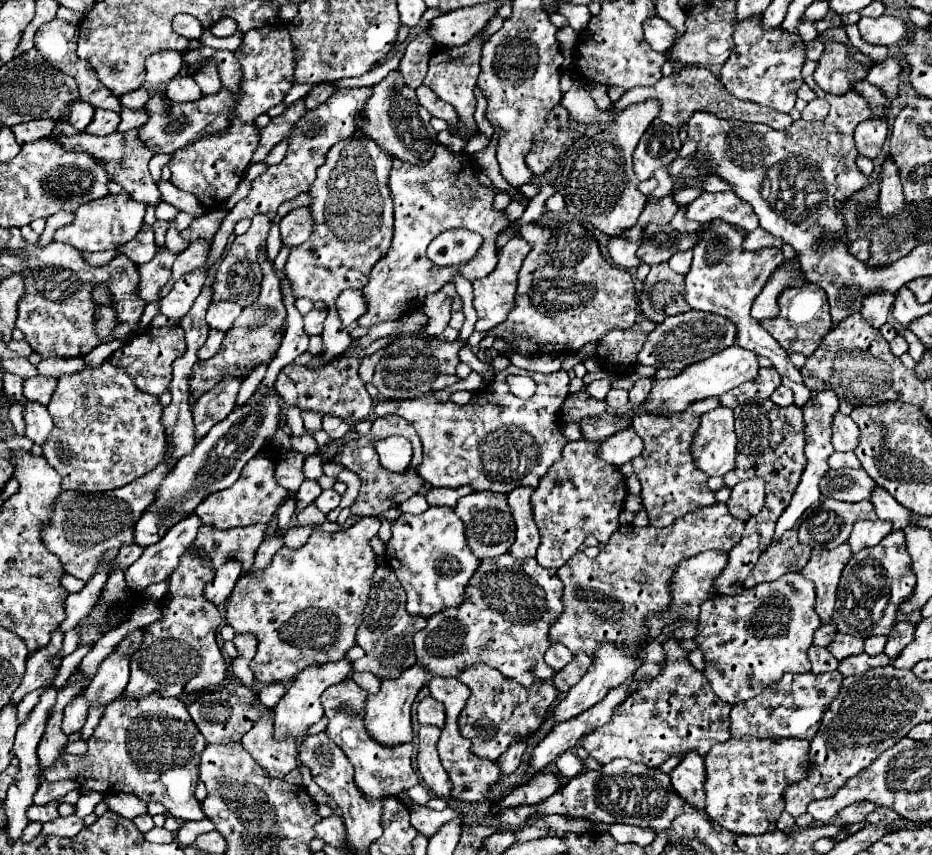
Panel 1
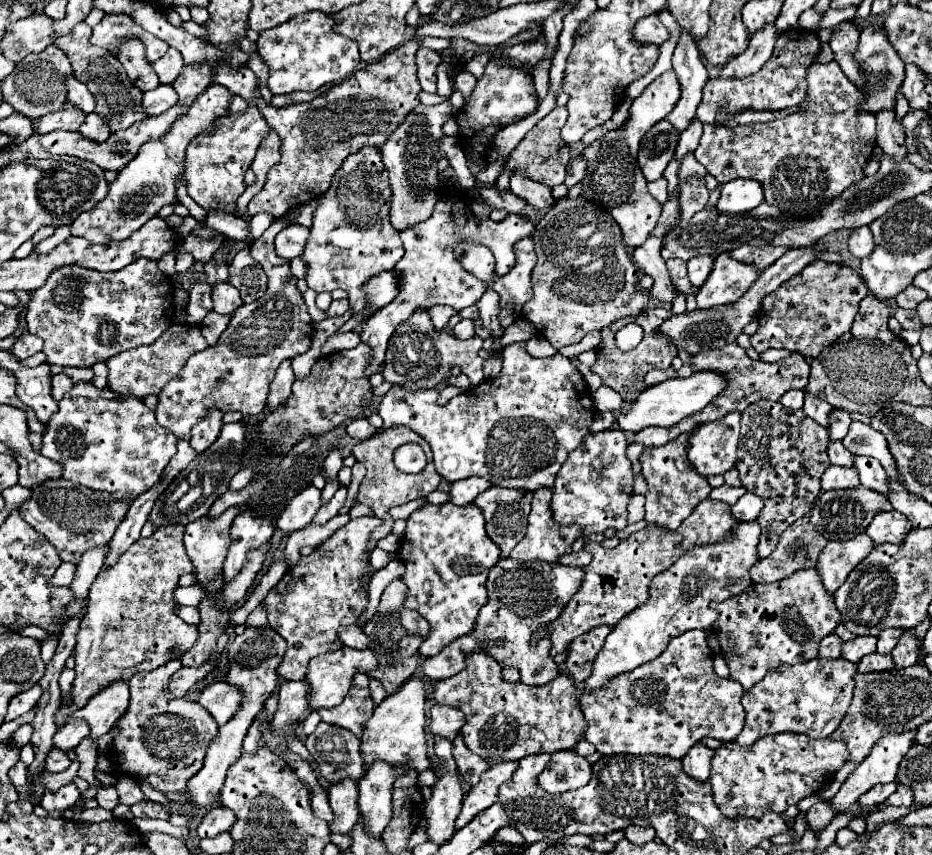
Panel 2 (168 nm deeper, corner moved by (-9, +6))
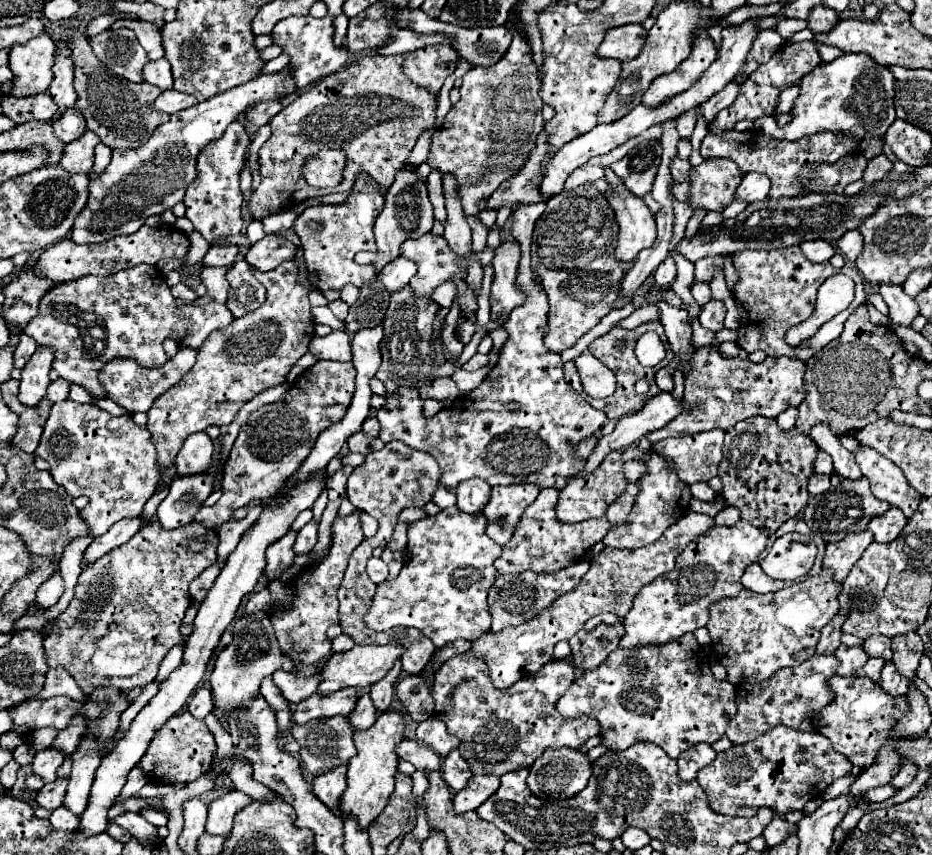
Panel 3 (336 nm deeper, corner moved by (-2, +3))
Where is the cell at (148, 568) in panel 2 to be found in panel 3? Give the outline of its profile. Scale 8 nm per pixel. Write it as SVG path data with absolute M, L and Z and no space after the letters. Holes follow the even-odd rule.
M154 519L146 523L140 533L128 541L128 545L120 545L120 549L112 549L112 553L106 553L96 563L84 567L78 577L74 599L58 617L52 635L44 637L48 665L64 665L86 695L92 695L94 689L100 687L116 687L126 693L132 687L144 687L152 683L166 653L174 645L184 643L180 623L190 605L188 583L218 559L216 545L218 537L208 533L202 525L190 523L186 527L168 531ZM192 537L212 537L212 541L204 551L192 553L188 551L188 539Z

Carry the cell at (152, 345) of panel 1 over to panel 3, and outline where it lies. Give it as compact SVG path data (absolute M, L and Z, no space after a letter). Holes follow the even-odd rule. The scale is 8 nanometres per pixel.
M180 347L178 353L166 361L166 365L160 365L156 369L144 369L142 365L136 365L136 361L128 361L128 359L108 361L108 365L100 369L100 383L104 385L106 397L110 397L114 403L118 403L126 411L130 413L148 411L154 399L160 397L172 385L176 385L180 377L194 367L194 363L196 363L196 349L188 349L188 347Z

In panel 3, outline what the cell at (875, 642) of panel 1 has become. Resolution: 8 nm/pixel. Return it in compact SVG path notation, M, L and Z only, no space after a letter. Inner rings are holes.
M880 635L868 637L862 647L864 647L868 657L882 657L884 661L892 659L892 649L890 649L892 647L892 639L890 637L880 637Z

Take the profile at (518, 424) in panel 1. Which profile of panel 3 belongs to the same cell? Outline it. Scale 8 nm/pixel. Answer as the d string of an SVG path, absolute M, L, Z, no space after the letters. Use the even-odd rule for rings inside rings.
M546 203L520 205L512 211L512 235L522 247L518 287L526 291L528 299L516 307L508 321L508 341L500 351L498 365L488 377L470 391L466 397L454 401L450 407L440 409L432 417L424 417L422 397L414 387L402 387L398 393L386 393L384 407L378 409L380 439L390 443L394 439L410 445L412 449L436 457L446 489L454 489L460 481L480 477L488 485L532 483L540 487L562 489L566 479L584 469L584 461L572 451L580 439L594 435L608 417L594 409L584 397L574 391L562 375L562 359L544 347L544 331L548 317L548 299L536 287L530 271L530 239L538 217L544 213ZM508 403L518 403L522 413L506 413Z

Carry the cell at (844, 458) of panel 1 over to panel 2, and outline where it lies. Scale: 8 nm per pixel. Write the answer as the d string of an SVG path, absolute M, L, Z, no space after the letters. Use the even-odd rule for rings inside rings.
M835 440L829 444L829 458L831 458L831 464L835 466L851 466L853 454L839 440Z

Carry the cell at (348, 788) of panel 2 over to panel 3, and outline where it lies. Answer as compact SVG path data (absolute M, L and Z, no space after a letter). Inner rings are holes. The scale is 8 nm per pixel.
M340 765L334 771L328 771L314 779L314 795L338 817L342 817L340 799L344 789L346 789L346 765Z

